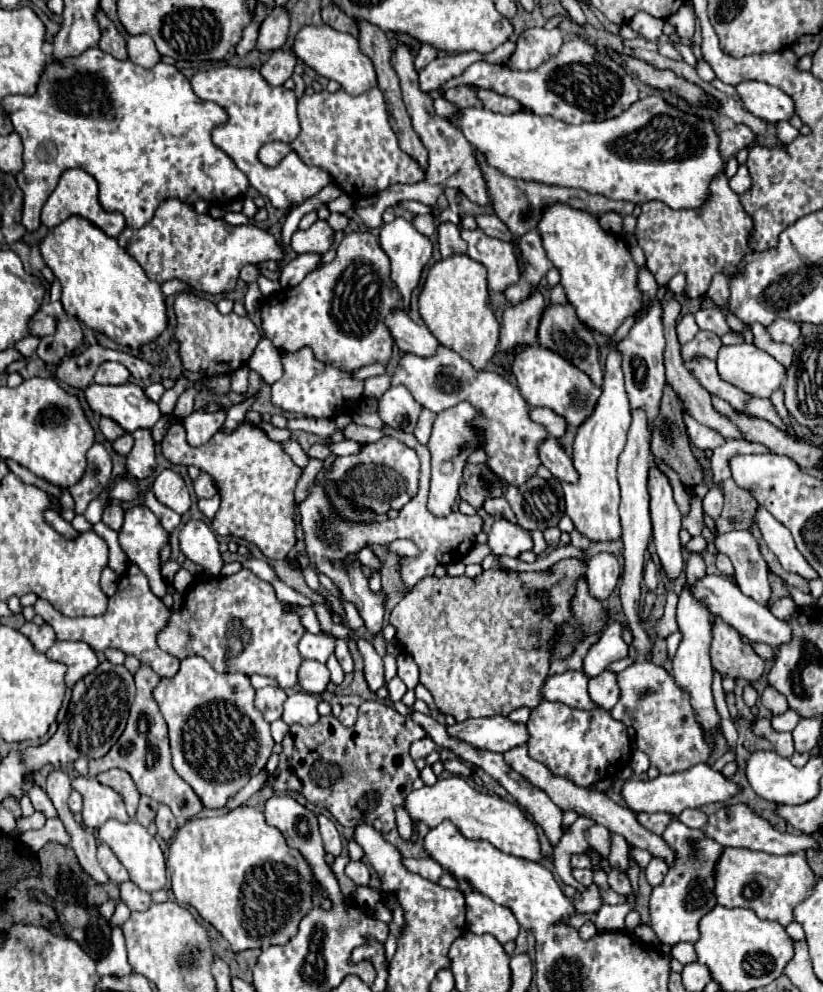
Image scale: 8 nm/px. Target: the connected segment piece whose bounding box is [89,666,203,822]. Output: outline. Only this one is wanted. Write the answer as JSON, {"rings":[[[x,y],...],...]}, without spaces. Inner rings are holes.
{"rings":[[[139,668],[135,674],[135,686],[137,686],[137,694],[133,700],[133,706],[129,710],[129,720],[127,726],[121,734],[121,738],[113,744],[113,748],[99,760],[89,760],[89,776],[95,778],[99,772],[111,770],[111,768],[121,768],[125,770],[137,790],[149,798],[153,798],[159,804],[165,804],[171,808],[173,816],[179,822],[185,822],[189,818],[193,818],[193,814],[201,812],[203,806],[199,804],[199,798],[195,796],[195,792],[191,792],[191,786],[185,780],[179,780],[177,772],[171,766],[171,752],[169,752],[169,740],[167,740],[167,724],[159,712],[159,706],[155,704],[153,698],[153,688],[161,678],[151,672],[151,668]]]}

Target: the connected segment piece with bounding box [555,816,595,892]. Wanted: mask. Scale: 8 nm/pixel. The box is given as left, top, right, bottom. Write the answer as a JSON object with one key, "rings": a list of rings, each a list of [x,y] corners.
{"rings":[[[579,816],[577,822],[571,826],[571,832],[567,832],[567,834],[561,838],[561,842],[557,844],[557,848],[555,848],[555,870],[557,870],[559,878],[561,878],[565,884],[577,888],[579,892],[583,892],[585,886],[581,886],[581,884],[571,876],[571,864],[569,864],[569,860],[571,860],[573,854],[581,854],[581,852],[585,852],[585,850],[589,848],[587,840],[585,840],[585,836],[583,836],[583,830],[589,828],[589,826],[593,826],[593,824],[595,824],[595,822],[593,822],[591,818]]]}

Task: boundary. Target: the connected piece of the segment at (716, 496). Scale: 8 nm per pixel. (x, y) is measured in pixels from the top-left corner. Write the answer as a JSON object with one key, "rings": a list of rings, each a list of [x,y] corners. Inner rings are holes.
{"rings":[[[711,488],[705,498],[703,498],[703,510],[711,516],[711,518],[717,518],[721,514],[721,508],[723,508],[723,490],[721,488]]]}

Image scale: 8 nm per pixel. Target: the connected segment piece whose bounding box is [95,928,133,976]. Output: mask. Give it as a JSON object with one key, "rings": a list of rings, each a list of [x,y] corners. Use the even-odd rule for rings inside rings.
{"rings":[[[121,928],[113,930],[111,936],[111,952],[107,958],[99,960],[95,966],[99,976],[127,976],[133,972],[133,968],[127,962],[127,950],[125,950],[125,940]]]}

